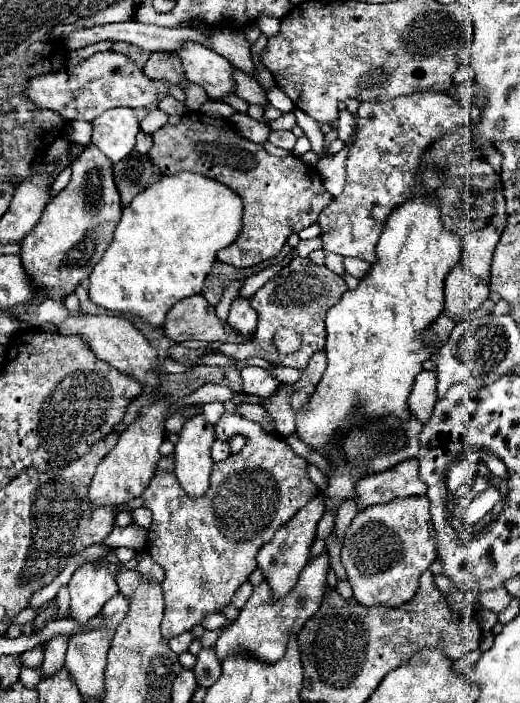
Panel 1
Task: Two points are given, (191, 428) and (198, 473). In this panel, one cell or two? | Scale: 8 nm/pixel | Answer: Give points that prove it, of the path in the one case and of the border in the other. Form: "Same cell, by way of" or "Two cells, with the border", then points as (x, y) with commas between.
Same cell, by way of (190, 451)

